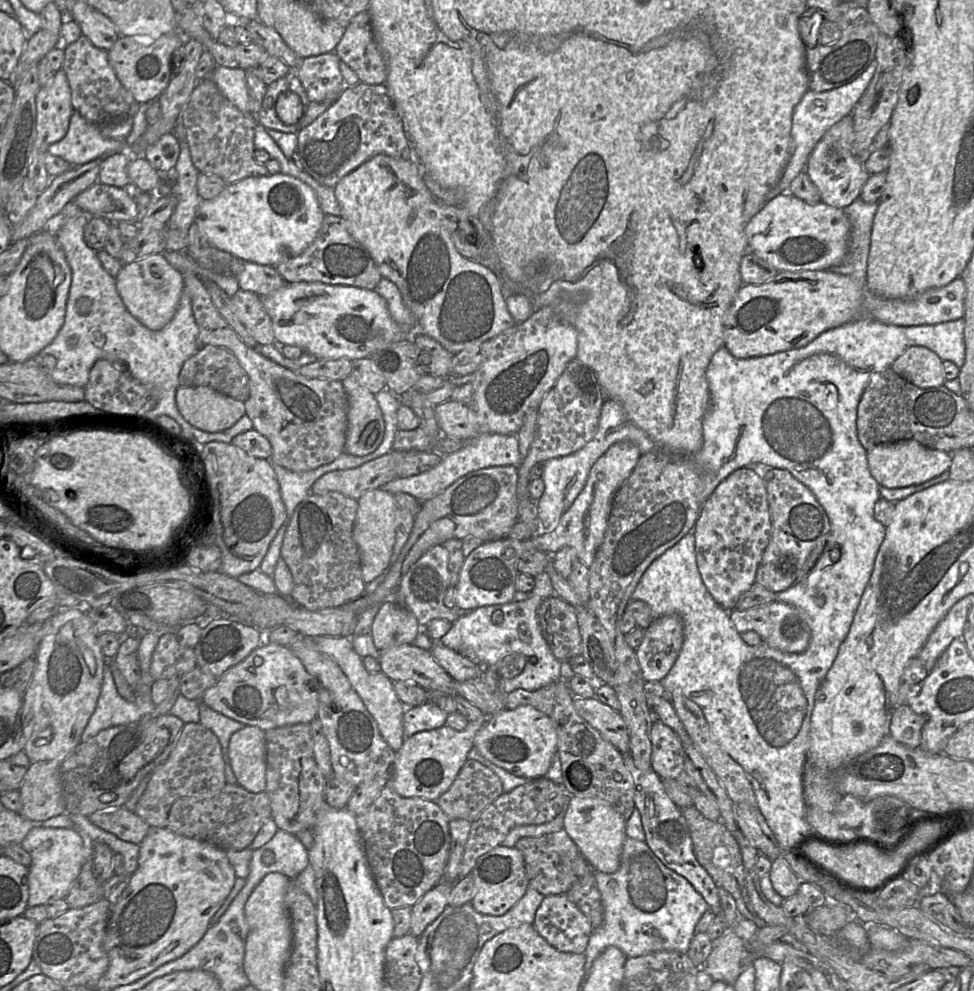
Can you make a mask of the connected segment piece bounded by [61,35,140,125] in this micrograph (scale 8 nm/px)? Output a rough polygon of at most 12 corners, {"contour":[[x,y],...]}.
{"contour":[[63,45],[71,104],[89,123],[133,117],[139,103],[107,51]]}

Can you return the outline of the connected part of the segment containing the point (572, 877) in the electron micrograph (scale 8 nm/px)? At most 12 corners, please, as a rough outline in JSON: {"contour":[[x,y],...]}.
{"contour":[[565,829],[522,838],[529,886],[565,895],[595,871]]}

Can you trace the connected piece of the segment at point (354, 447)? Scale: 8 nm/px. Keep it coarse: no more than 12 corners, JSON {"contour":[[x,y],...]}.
{"contour":[[352,376],[342,380],[348,399],[345,450],[374,452],[385,422],[375,395]]}

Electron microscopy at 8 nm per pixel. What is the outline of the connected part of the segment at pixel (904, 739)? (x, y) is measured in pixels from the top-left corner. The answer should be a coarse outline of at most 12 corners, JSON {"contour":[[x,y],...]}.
{"contour":[[895,709],[888,734],[909,748],[921,744],[924,717]]}

